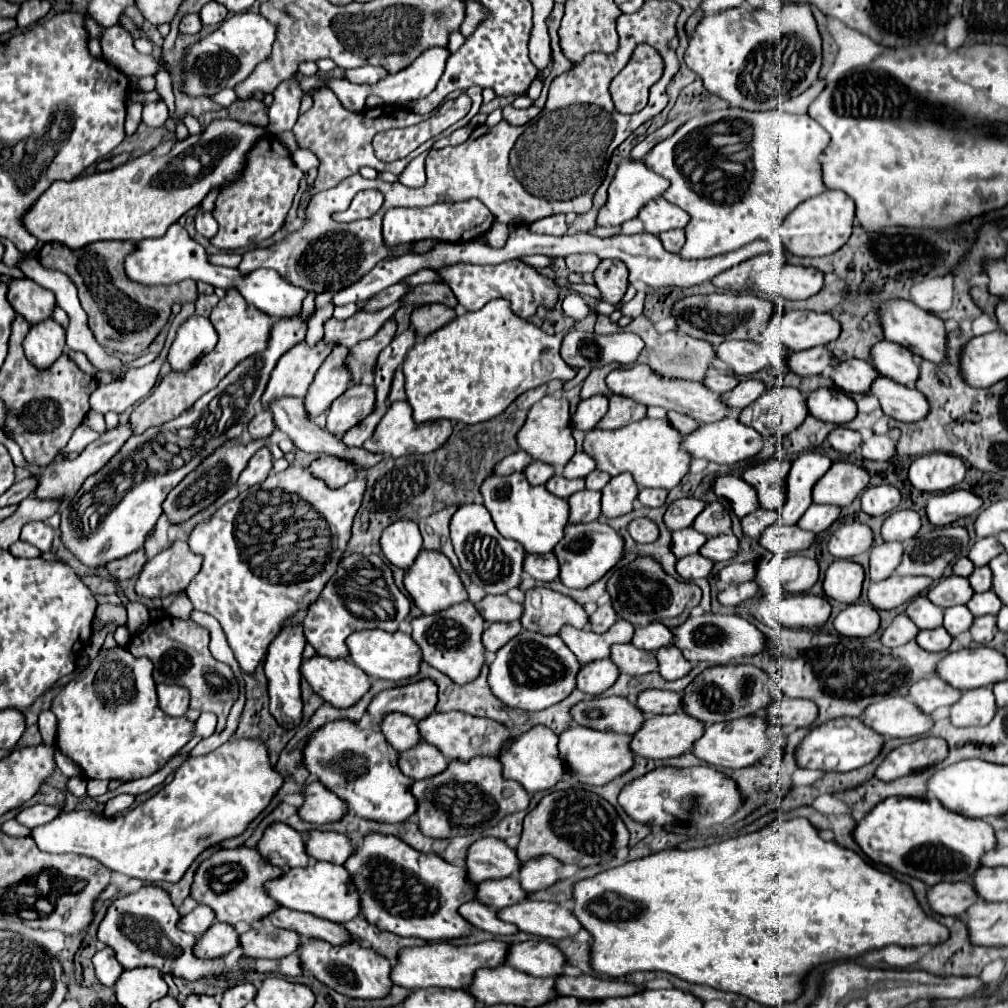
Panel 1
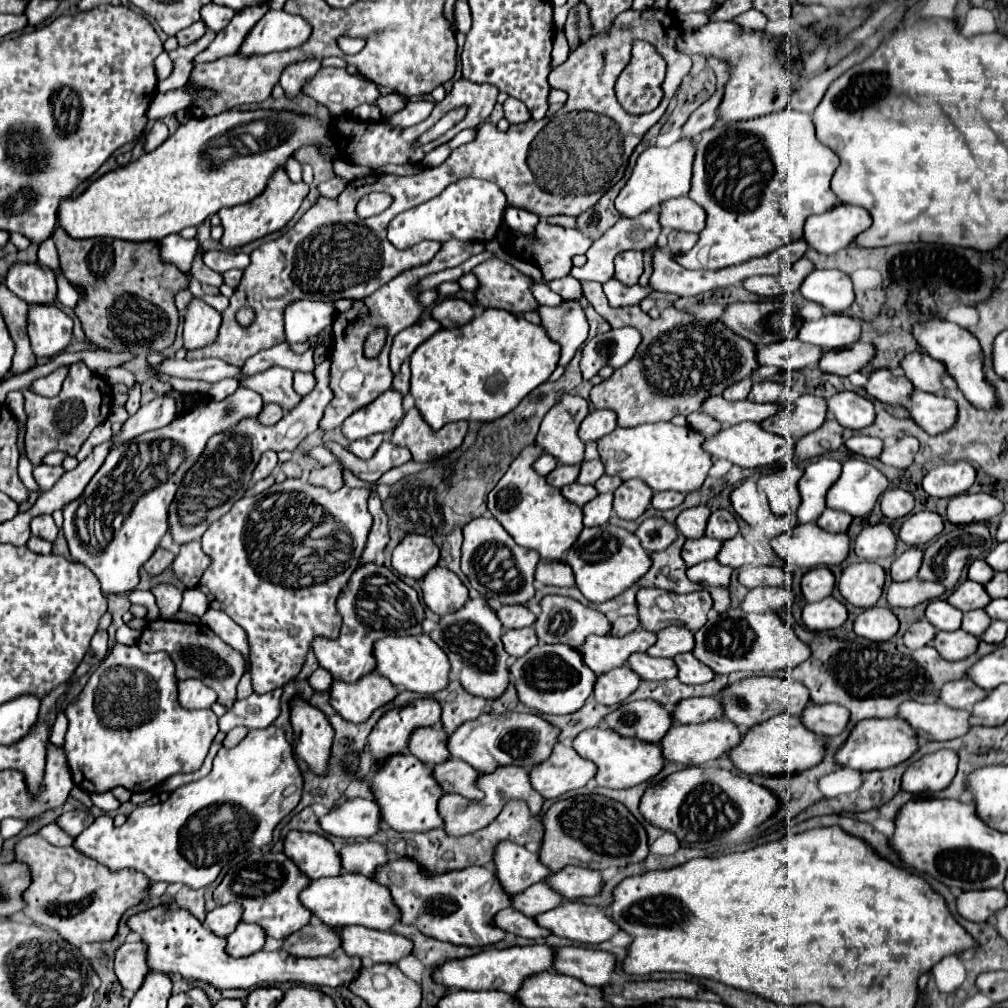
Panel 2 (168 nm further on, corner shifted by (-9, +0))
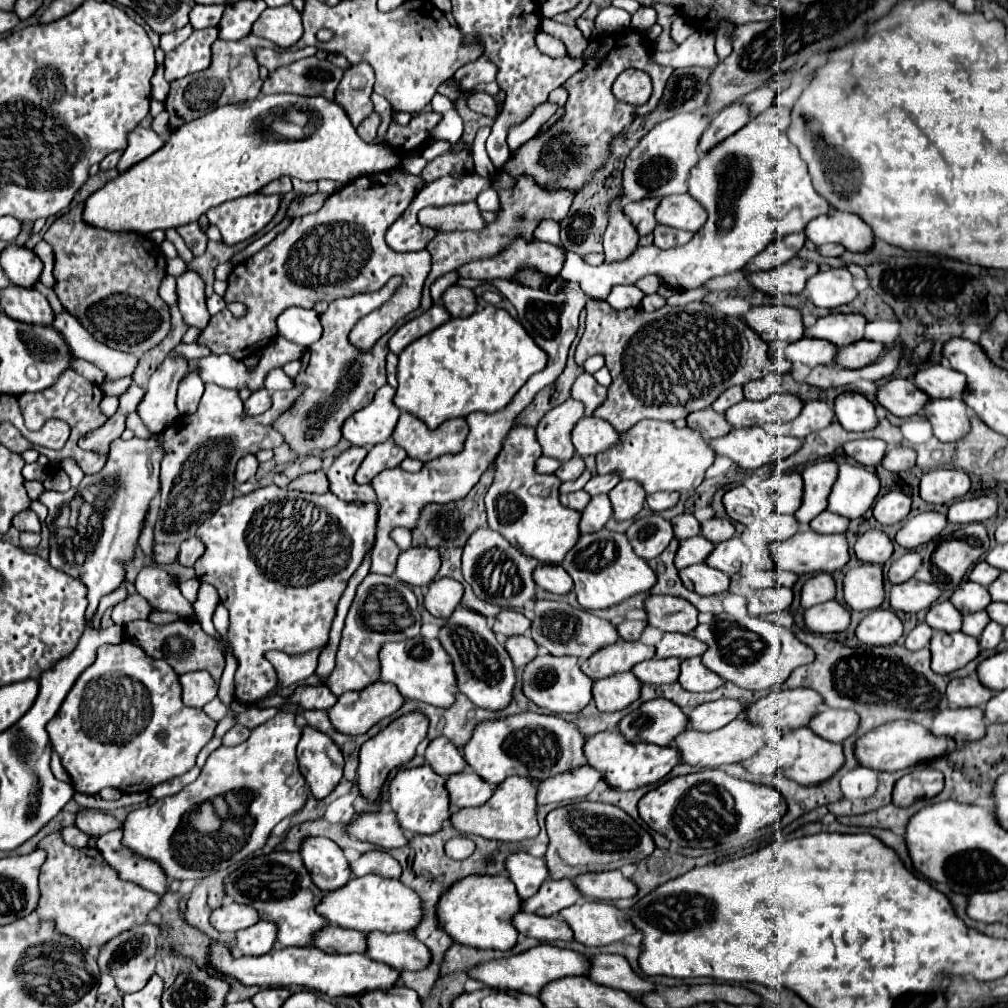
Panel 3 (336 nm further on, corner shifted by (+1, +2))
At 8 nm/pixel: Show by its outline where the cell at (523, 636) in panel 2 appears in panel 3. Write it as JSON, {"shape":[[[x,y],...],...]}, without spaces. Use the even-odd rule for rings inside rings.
{"shape":[[[511,636],[507,638],[505,648],[517,670],[525,668],[539,654],[539,646],[531,640],[531,636]]]}

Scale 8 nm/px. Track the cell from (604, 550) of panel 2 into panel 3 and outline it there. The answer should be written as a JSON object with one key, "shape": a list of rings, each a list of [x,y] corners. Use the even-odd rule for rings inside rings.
{"shape":[[[601,530],[595,534],[583,534],[577,546],[567,554],[565,562],[561,564],[575,582],[575,594],[583,608],[587,610],[601,610],[617,606],[619,602],[639,594],[649,592],[657,582],[657,574],[651,570],[649,562],[639,558],[625,534]]]}

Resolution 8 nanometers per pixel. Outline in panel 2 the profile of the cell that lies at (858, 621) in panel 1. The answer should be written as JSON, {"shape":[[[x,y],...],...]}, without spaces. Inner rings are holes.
{"shape":[[[867,608],[863,610],[855,622],[853,622],[853,630],[857,636],[873,640],[873,642],[881,642],[881,640],[889,640],[891,636],[897,634],[899,630],[899,620],[895,618],[895,614],[889,608]]]}

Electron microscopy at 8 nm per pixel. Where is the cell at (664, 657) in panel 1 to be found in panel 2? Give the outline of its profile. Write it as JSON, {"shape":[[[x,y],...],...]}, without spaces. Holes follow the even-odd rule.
{"shape":[[[683,652],[683,654],[675,656],[673,662],[679,668],[677,678],[683,684],[705,684],[705,682],[709,682],[715,676],[715,672],[711,672],[711,668],[707,668],[705,664],[695,660],[693,652]]]}

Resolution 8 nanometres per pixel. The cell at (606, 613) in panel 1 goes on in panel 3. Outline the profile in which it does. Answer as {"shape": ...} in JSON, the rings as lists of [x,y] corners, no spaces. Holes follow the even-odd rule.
{"shape":[[[625,620],[623,624],[617,626],[617,632],[623,640],[629,640],[629,642],[635,642],[641,638],[641,632],[647,628],[647,622],[641,622],[641,620]]]}

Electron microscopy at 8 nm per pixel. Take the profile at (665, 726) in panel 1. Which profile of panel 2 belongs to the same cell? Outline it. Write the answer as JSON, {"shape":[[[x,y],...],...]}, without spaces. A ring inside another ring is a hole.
{"shape":[[[725,718],[723,720],[711,720],[707,724],[679,724],[679,722],[675,722],[669,728],[667,736],[663,736],[663,740],[659,744],[663,748],[665,760],[679,762],[679,764],[685,764],[685,766],[699,766],[699,764],[705,764],[709,760],[723,756],[725,750],[739,744],[741,736],[743,736],[741,730]]]}

